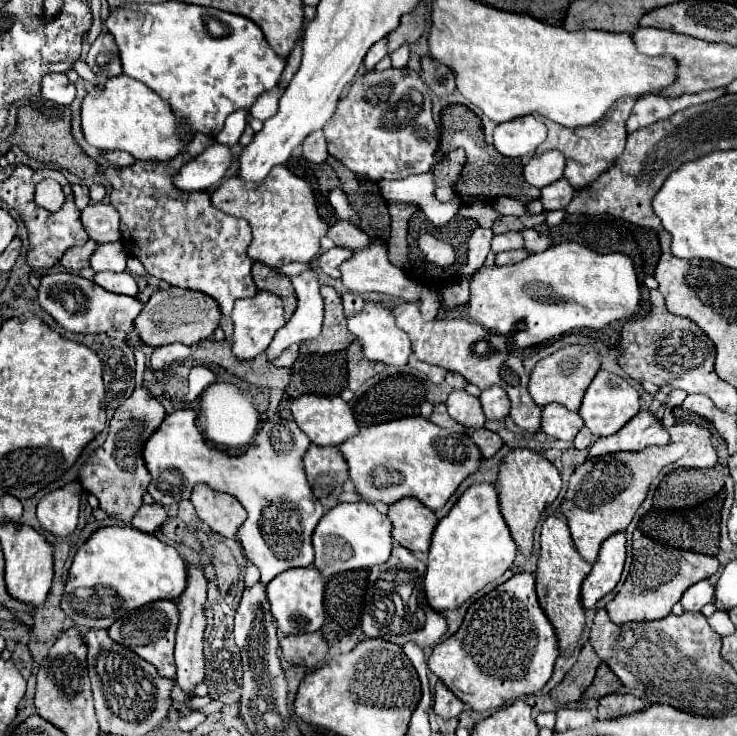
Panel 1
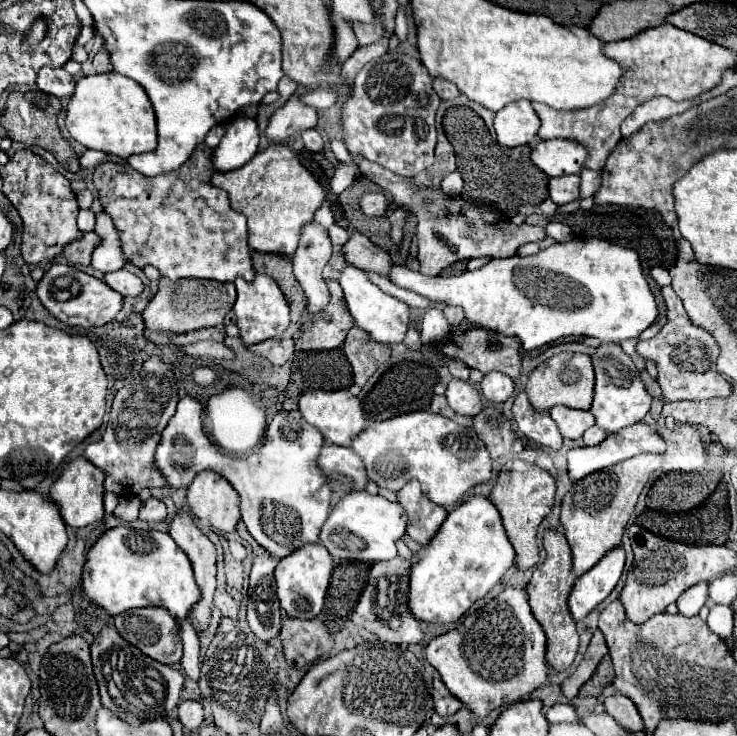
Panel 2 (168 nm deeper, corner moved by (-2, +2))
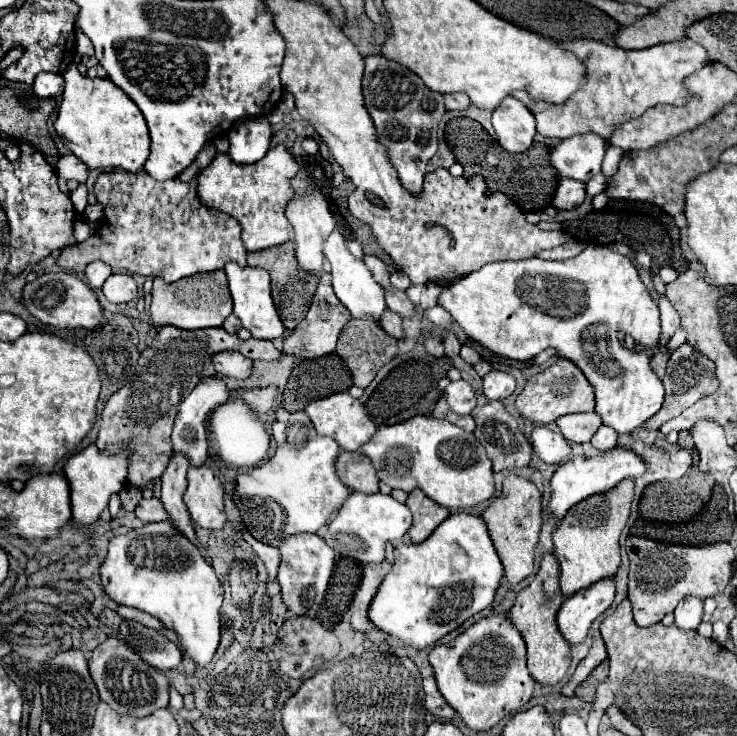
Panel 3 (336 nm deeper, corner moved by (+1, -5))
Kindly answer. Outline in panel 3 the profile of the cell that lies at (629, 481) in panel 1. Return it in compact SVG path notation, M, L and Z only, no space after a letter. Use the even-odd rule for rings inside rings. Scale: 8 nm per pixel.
M623 480L617 484L617 488L611 488L611 492L605 492L603 496L591 496L583 500L583 504L571 508L571 512L567 512L563 518L563 524L557 526L553 532L553 544L561 570L559 586L565 598L583 588L589 588L597 580L605 580L617 574L617 568L621 566L619 534L627 524L631 500L633 480Z

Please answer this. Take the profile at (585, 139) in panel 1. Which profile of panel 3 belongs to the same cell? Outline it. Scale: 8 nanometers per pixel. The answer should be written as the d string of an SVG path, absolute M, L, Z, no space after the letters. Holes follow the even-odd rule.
M597 40L561 42L561 46L573 52L585 64L587 82L561 104L527 102L527 94L521 94L521 100L537 118L537 132L549 138L569 138L585 132L595 132L609 138L617 124L641 116L651 106L681 106L687 100L683 80L709 62L705 48L691 40L657 44L647 50L623 50L615 44L603 44Z

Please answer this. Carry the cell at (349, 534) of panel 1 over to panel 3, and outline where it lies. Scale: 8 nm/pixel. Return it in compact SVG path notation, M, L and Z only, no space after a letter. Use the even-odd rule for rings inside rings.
M353 492L347 498L347 504L337 512L335 520L329 524L329 532L325 534L327 544L343 556L349 556L359 562L381 562L385 554L385 544L395 542L407 534L411 526L411 510L397 502L389 494L363 494Z

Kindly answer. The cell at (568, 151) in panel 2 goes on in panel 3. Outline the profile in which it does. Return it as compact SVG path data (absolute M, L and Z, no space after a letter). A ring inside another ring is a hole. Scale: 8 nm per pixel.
M593 132L577 134L553 146L549 160L559 176L589 182L595 174L601 172L605 148L607 140L603 140L603 136Z

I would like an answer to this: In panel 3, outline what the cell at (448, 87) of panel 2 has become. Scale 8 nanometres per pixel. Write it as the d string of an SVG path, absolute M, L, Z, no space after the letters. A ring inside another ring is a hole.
M445 94L445 108L447 110L465 110L469 106L469 96L467 94Z

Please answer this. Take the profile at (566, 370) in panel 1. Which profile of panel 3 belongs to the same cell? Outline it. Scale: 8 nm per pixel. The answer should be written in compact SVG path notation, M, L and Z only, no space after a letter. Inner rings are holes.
M559 358L553 366L529 378L525 388L515 400L517 412L535 424L551 424L559 416L573 414L573 412L593 412L593 406L595 406L595 398L593 398L591 384L583 376L583 372L565 358Z

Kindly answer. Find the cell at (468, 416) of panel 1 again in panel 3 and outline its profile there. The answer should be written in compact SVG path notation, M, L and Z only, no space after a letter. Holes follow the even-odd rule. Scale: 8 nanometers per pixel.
M465 380L449 382L449 386L445 388L445 396L447 396L447 404L451 406L451 410L461 414L461 416L471 414L471 410L477 404L475 392L473 392L473 388Z

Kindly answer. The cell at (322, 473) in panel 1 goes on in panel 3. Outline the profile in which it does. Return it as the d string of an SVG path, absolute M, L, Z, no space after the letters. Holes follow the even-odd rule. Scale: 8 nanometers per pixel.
M341 452L337 468L339 468L341 480L353 492L365 492L365 494L379 492L377 470L375 470L373 462L369 468L369 458L363 456L361 452Z

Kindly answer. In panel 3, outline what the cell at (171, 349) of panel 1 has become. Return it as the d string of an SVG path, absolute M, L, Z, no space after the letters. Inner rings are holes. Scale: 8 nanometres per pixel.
M219 352L213 356L213 366L217 374L231 378L249 378L253 362L241 352Z

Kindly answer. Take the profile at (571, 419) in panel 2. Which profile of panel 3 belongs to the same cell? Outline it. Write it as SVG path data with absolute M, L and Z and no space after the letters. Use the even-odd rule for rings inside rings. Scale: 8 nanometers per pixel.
M587 412L587 414L567 414L559 418L555 424L569 442L583 444L591 440L591 436L599 430L603 422L597 412Z

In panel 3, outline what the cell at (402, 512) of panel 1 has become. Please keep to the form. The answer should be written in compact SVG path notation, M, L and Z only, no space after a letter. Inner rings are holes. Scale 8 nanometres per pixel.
M415 488L409 498L407 506L413 512L413 524L409 528L409 536L413 542L423 542L431 532L449 516L449 510L433 502L431 498L425 496L423 490Z

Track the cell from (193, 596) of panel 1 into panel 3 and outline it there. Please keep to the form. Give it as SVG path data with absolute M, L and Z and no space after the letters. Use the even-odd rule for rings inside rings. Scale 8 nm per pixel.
M173 452L169 458L169 464L161 476L163 488L161 488L161 502L165 504L165 510L171 516L171 522L191 540L197 542L195 530L191 526L191 516L183 504L183 492L187 488L187 470L191 462L183 452Z

